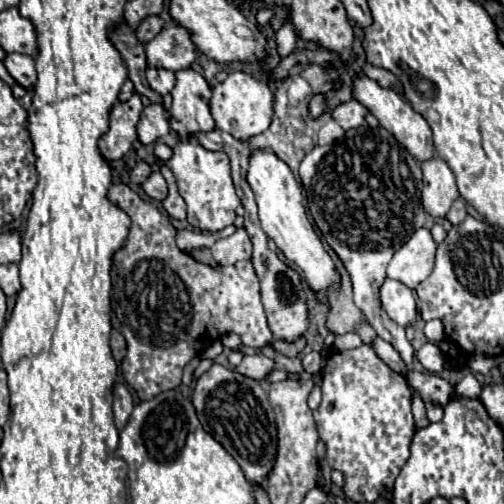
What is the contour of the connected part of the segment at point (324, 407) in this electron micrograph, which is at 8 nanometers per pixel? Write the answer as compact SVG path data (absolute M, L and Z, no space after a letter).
M369 345L331 353L323 373L321 389L323 401L319 409L313 411L313 415L319 437L327 445L327 463L345 475L343 491L351 501L373 503L381 493L391 489L395 477L409 459L409 443L415 433L415 421L411 415L411 389L399 373L395 377L395 371L391 371Z

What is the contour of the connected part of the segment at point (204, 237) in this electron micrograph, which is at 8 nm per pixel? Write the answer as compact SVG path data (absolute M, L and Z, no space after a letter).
M234 224L225 227L216 233L201 232L197 230L183 229L177 233L177 247L185 253L197 247L211 247L217 239L228 237L236 231Z

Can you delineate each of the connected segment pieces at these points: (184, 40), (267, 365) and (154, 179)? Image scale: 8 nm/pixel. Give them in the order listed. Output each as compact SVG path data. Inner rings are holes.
M171 25L145 45L145 55L147 65L181 71L193 65L197 47L193 45L189 29L181 25Z
M245 355L241 365L237 367L237 373L251 377L255 381L263 381L271 371L275 369L275 361L265 355Z
M155 171L149 175L149 179L143 183L143 191L151 197L151 199L157 199L157 201L163 201L167 197L167 181L165 177Z

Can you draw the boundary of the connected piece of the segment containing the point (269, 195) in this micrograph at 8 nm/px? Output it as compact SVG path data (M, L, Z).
M259 151L259 153L253 153L249 159L247 181L255 193L263 231L267 233L269 239L275 241L275 245L283 251L283 255L301 269L303 279L307 281L309 289L315 293L317 301L325 307L331 307L329 295L339 289L341 277L333 259L323 249L321 239L317 237L313 225L307 219L305 207L303 207L303 191L301 191L301 185L295 181L295 175L287 167L287 163L283 163L275 153Z

